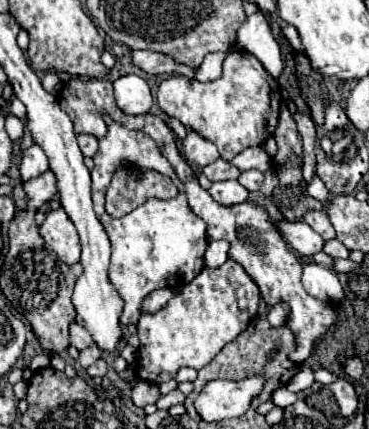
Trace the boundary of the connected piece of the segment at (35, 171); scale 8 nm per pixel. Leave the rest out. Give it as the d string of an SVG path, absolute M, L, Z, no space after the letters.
M32 144L30 148L24 150L22 156L22 164L20 164L20 176L22 180L30 180L36 178L40 174L44 174L48 170L48 158L44 154L44 150L38 144Z

